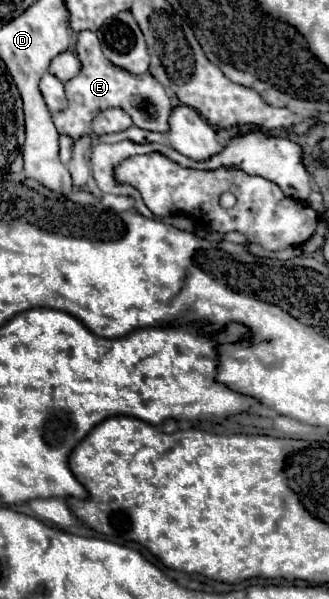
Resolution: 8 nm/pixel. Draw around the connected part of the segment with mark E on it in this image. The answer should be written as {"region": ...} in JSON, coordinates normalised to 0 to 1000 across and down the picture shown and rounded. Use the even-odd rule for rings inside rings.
{"region":[[[277,50],[240,53],[240,60],[234,60],[234,93],[246,100],[246,120],[198,140],[210,177],[204,177],[204,184],[161,190],[161,204],[167,204],[167,210],[185,224],[216,227],[222,234],[234,234],[252,224],[277,224],[277,217],[271,217],[277,197],[301,184],[319,184],[319,180],[337,180],[337,177],[374,180],[404,197],[404,207],[422,210],[422,214],[471,217],[471,220],[508,220],[514,217],[508,197],[514,197],[514,187],[526,180],[520,164],[502,154],[502,147],[453,120],[410,127],[410,124],[337,107],[313,93],[301,67],[295,67],[289,53],[277,53]]]}

